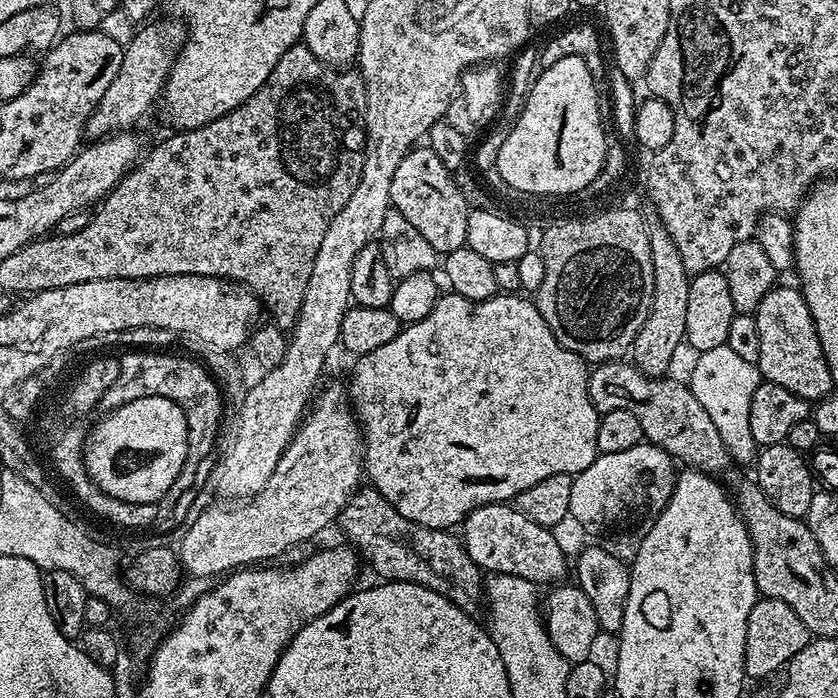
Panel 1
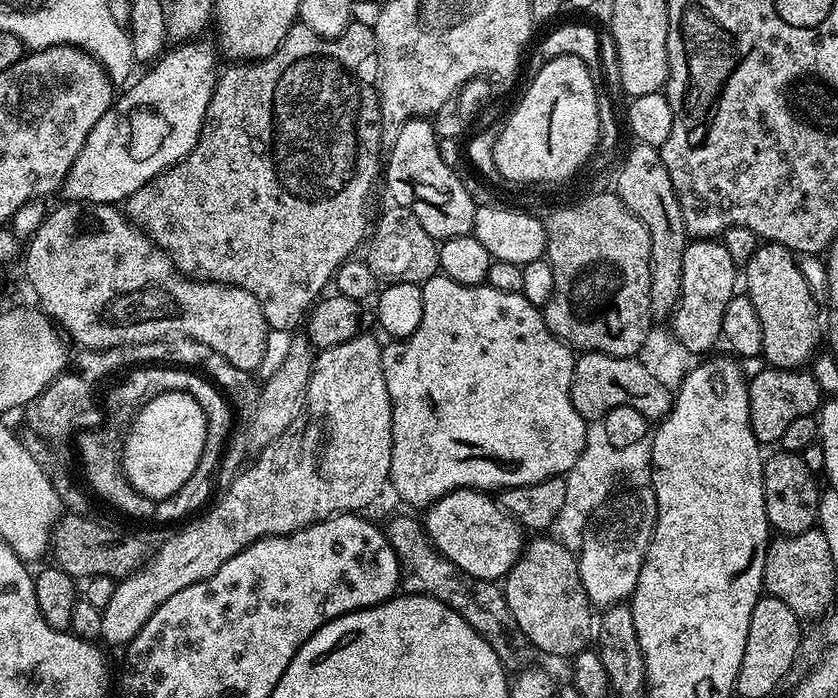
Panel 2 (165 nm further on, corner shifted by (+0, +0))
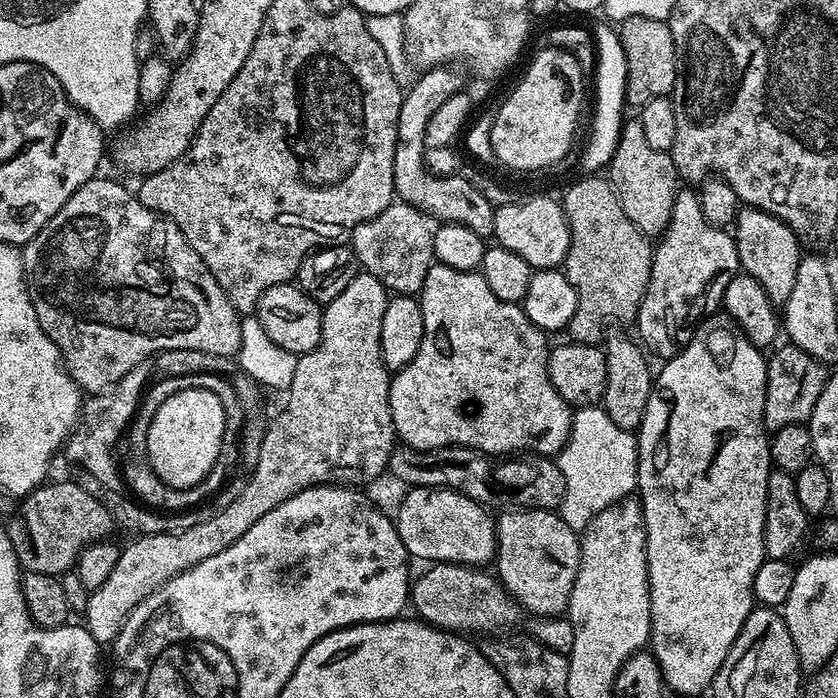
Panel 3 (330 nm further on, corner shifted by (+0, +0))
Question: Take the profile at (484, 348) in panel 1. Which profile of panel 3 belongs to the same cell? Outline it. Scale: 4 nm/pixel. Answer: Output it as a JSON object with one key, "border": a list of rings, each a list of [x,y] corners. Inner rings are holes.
{"border":[[[433,263],[431,270],[426,274],[426,282],[420,287],[418,299],[424,327],[422,346],[418,346],[418,354],[414,354],[412,361],[391,377],[388,386],[392,425],[396,428],[397,437],[409,448],[421,450],[449,446],[473,448],[492,458],[500,458],[505,454],[535,454],[552,458],[559,454],[564,449],[564,443],[568,441],[574,412],[562,398],[562,394],[558,394],[558,390],[554,390],[554,382],[550,382],[548,373],[549,337],[538,326],[534,326],[534,322],[530,322],[530,318],[526,318],[523,307],[494,298],[490,286],[486,286],[486,278],[480,275],[479,271],[463,272],[437,263]]]}

